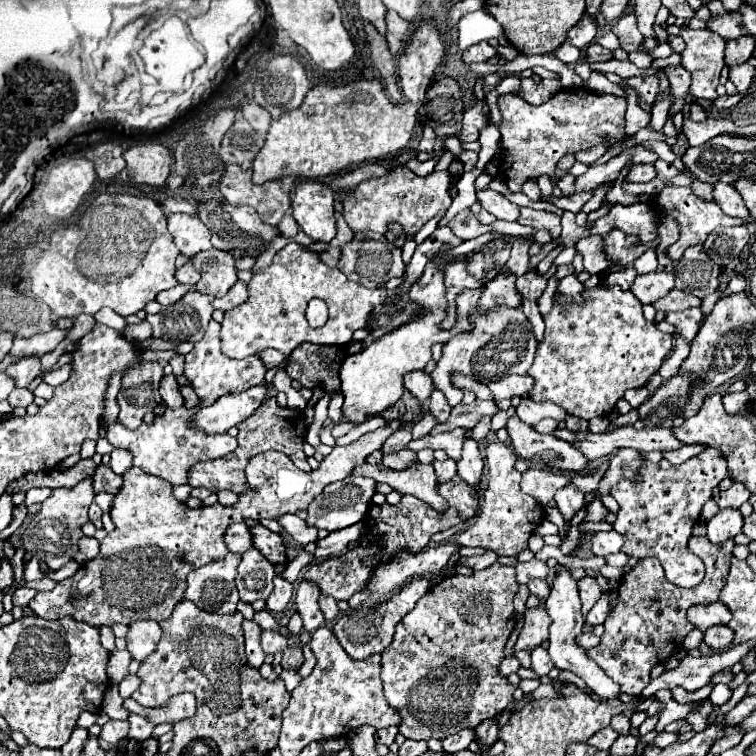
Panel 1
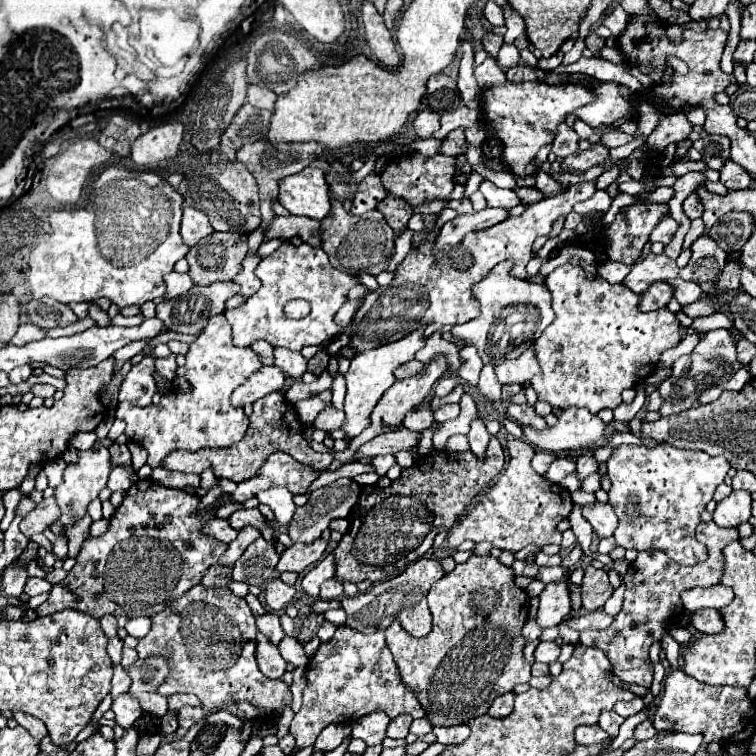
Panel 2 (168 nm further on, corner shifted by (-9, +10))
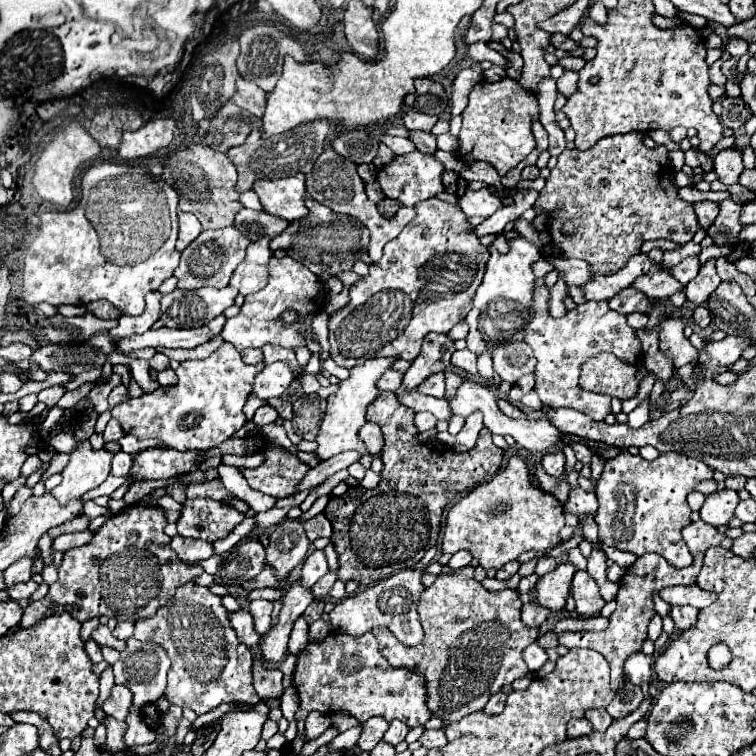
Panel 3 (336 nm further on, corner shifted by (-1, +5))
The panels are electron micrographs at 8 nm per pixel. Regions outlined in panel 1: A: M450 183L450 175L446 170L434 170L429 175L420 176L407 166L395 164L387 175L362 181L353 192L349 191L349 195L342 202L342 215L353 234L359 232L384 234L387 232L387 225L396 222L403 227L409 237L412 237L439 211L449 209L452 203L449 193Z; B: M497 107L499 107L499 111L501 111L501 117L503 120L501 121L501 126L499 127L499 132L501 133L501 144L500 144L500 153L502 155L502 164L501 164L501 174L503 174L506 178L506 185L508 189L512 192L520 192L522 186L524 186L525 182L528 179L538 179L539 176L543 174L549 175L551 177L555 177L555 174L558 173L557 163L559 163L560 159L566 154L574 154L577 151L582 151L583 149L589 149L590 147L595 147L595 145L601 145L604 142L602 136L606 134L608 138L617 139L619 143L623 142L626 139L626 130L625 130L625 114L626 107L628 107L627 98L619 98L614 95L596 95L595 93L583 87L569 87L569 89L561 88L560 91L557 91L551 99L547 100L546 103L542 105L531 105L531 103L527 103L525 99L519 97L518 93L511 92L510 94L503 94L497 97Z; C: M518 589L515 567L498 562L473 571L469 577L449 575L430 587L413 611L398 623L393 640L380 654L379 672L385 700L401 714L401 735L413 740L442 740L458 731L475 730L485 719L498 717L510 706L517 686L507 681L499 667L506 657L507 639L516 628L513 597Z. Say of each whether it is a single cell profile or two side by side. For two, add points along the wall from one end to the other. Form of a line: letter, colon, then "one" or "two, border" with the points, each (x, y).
A: one
B: one
C: one

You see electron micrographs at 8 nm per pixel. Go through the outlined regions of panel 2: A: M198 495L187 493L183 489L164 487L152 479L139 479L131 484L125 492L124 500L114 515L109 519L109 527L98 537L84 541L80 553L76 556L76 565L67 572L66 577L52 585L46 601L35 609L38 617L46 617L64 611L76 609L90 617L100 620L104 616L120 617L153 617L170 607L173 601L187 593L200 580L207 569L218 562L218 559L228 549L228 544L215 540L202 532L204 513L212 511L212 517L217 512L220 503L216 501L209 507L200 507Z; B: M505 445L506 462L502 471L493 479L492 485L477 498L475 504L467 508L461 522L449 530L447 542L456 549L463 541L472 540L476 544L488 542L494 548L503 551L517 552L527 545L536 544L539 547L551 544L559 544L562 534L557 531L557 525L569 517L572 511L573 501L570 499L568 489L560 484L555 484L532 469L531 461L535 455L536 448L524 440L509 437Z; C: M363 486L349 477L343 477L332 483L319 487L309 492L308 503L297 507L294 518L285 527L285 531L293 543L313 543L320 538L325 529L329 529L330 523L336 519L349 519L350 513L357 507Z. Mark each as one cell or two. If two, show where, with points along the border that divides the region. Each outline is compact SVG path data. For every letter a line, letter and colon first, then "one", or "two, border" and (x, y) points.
A: one
B: one
C: one

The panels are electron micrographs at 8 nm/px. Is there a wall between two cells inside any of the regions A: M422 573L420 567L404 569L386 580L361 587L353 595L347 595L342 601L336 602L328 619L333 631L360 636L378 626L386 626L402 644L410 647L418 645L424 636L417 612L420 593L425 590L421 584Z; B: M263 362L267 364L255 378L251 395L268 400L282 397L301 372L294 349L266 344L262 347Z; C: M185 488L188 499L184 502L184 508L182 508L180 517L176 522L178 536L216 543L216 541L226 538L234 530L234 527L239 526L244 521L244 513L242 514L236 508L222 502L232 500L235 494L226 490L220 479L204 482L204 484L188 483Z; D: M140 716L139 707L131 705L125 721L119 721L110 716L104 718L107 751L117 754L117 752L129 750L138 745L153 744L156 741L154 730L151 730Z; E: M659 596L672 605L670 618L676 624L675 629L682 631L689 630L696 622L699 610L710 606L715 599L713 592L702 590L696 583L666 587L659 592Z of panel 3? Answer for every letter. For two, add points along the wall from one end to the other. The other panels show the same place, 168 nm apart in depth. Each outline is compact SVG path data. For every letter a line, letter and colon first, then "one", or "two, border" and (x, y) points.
A: one
B: two, border (267, 365), (274, 361), (285, 361), (298, 373)
C: two, border (188, 499), (203, 496), (221, 501)
D: two, border (125, 721), (126, 727), (122, 740), (128, 749)
E: two, border (672, 606), (687, 604), (692, 605), (698, 611)

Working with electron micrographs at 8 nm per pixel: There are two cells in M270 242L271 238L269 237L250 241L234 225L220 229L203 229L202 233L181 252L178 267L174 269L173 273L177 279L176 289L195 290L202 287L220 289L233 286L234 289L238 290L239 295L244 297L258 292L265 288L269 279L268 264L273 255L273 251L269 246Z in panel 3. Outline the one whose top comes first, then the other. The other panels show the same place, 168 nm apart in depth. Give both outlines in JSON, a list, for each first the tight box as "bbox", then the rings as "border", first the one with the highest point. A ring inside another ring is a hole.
[{"bbox":[173,225,250,290],"border":[[[234,225],[220,229],[203,229],[184,250],[173,275],[177,279],[176,289],[195,290],[202,287],[225,288],[229,286],[234,270],[245,258],[250,240]]]},{"bbox":[229,237,273,297],"border":[[[269,237],[258,238],[255,241],[250,242],[245,258],[236,270],[234,270],[229,283],[229,286],[233,286],[234,289],[238,290],[239,295],[244,297],[248,296],[254,292],[262,290],[262,288],[265,288],[267,285],[269,279],[268,264],[273,255],[273,251],[269,246],[270,242],[271,238]]]}]

